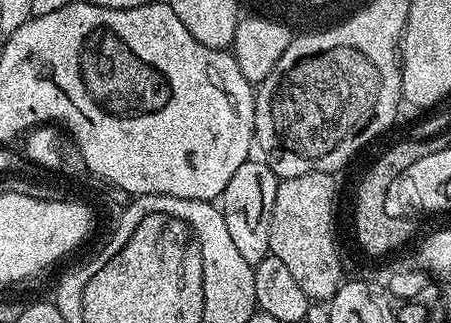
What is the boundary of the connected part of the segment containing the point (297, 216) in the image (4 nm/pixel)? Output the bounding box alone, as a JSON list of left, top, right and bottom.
[268,172,344,302]

